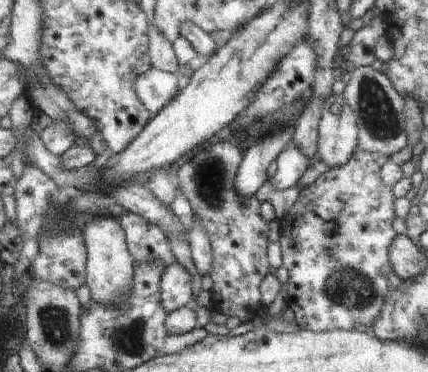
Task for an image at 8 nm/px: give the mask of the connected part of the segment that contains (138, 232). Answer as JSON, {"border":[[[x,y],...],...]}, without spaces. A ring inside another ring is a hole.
{"border":[[[127,210],[120,216],[120,224],[124,228],[130,254],[134,256],[135,262],[162,260],[166,266],[164,270],[179,262],[169,238],[160,226]]]}

